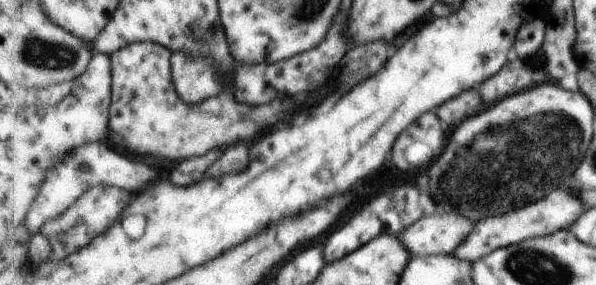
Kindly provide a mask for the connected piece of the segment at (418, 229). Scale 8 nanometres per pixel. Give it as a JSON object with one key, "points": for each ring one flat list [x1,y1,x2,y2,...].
{"points":[[437,213,423,217,413,227,409,227,405,235,401,233,401,237,413,257,455,254,473,228,473,223,461,215]]}

